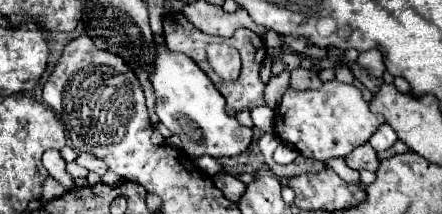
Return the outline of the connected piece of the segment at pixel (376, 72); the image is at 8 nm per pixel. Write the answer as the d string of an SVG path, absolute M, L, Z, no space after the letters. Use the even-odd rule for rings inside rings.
M367 50L367 52L361 52L357 62L371 74L371 76L377 76L381 78L383 72L385 72L385 64L383 64L383 54L379 50Z

